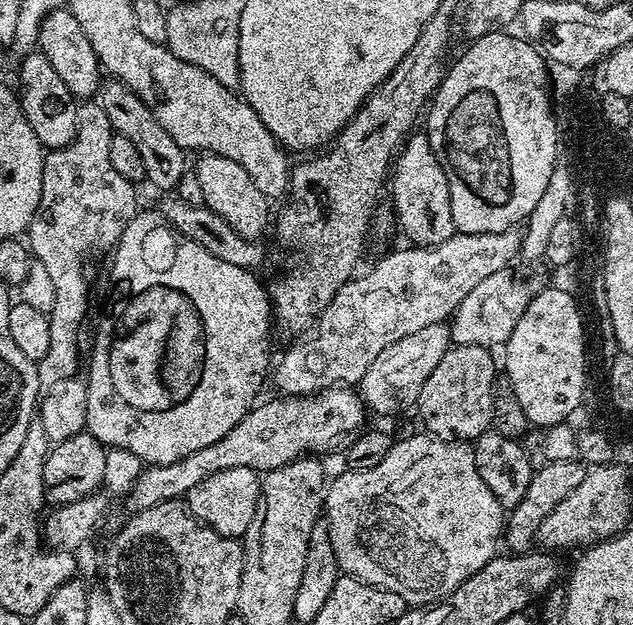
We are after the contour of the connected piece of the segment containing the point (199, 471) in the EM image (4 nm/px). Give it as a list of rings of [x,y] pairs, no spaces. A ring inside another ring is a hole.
[[[348,385],[327,387],[317,395],[289,395],[275,398],[269,403],[257,402],[252,410],[246,413],[246,417],[242,417],[242,421],[238,421],[238,425],[234,425],[234,429],[230,429],[226,437],[214,441],[214,445],[206,445],[206,449],[198,449],[198,453],[190,453],[190,457],[182,457],[182,461],[174,461],[170,465],[145,466],[126,499],[126,502],[132,506],[131,510],[138,512],[142,509],[150,509],[154,505],[183,500],[190,493],[190,489],[194,489],[194,485],[206,481],[206,477],[214,477],[214,473],[222,473],[222,469],[249,467],[257,473],[267,473],[301,457],[325,457],[324,455],[330,454],[331,451],[339,452],[365,426],[364,401]]]

